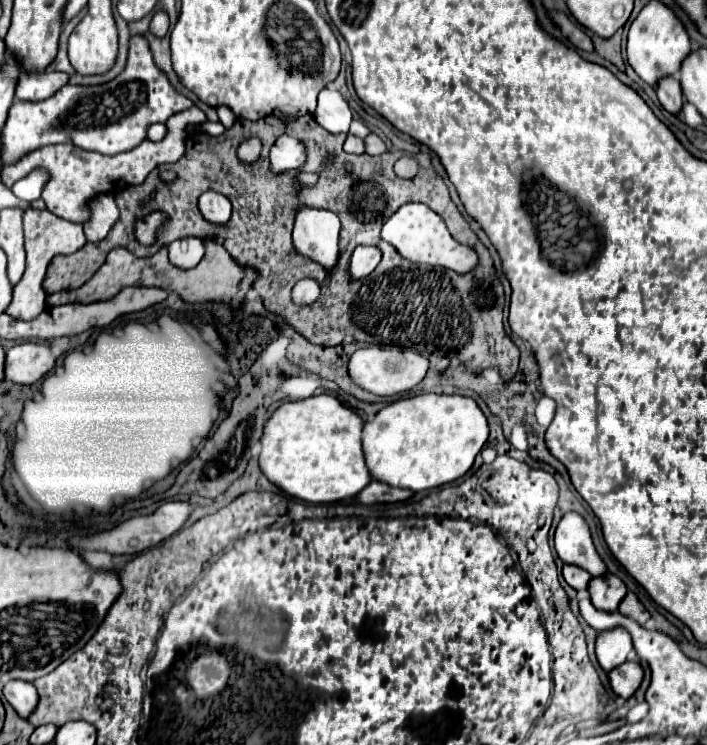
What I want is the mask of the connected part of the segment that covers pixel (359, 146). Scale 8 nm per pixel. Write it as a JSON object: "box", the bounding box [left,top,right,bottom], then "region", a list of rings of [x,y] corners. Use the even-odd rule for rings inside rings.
{"box":[344,134,364,154],"region":[[[348,134],[346,142],[344,142],[344,152],[352,152],[352,154],[362,154],[364,152],[364,140],[354,136],[354,134]]]}

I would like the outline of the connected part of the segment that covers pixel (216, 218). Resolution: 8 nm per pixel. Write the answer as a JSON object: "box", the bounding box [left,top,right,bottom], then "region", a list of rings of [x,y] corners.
{"box":[198,190,232,226],"region":[[[206,190],[198,198],[198,210],[206,222],[210,222],[214,226],[224,226],[230,220],[232,204],[224,194],[220,194],[216,190]]]}

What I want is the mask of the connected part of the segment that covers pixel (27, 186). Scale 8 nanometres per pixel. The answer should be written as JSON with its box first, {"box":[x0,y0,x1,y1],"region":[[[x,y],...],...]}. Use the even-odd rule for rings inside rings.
{"box":[12,168,50,202],"region":[[[36,168],[32,170],[28,176],[24,176],[22,180],[18,180],[14,186],[12,186],[12,192],[22,198],[22,200],[28,200],[28,202],[34,202],[40,198],[42,190],[44,190],[44,184],[48,184],[50,180],[50,174],[44,170],[44,168]]]}

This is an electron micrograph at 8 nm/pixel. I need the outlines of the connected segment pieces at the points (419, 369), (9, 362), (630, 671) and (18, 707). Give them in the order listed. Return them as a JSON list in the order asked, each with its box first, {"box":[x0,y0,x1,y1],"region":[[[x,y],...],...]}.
[{"box":[348,346,428,396],"region":[[[370,346],[370,348],[360,348],[352,354],[348,370],[352,380],[368,390],[374,392],[378,396],[394,396],[400,392],[408,392],[412,390],[416,384],[422,382],[422,378],[428,372],[428,358],[414,352],[414,350],[406,350],[406,348],[378,348],[378,346]]]},{"box":[6,342,56,384],"region":[[[22,342],[6,356],[6,380],[16,384],[34,384],[56,366],[56,358],[46,344]]]},{"box":[608,662,644,700],"region":[[[624,662],[624,664],[616,666],[608,674],[608,678],[610,678],[612,690],[616,692],[616,696],[620,696],[620,698],[626,700],[640,686],[640,682],[644,678],[644,668],[640,666],[640,662]]]},{"box":[4,680,38,718],"region":[[[24,680],[6,682],[4,684],[4,696],[22,718],[30,716],[36,708],[36,702],[38,702],[38,692],[36,692],[34,684],[24,682]]]}]

